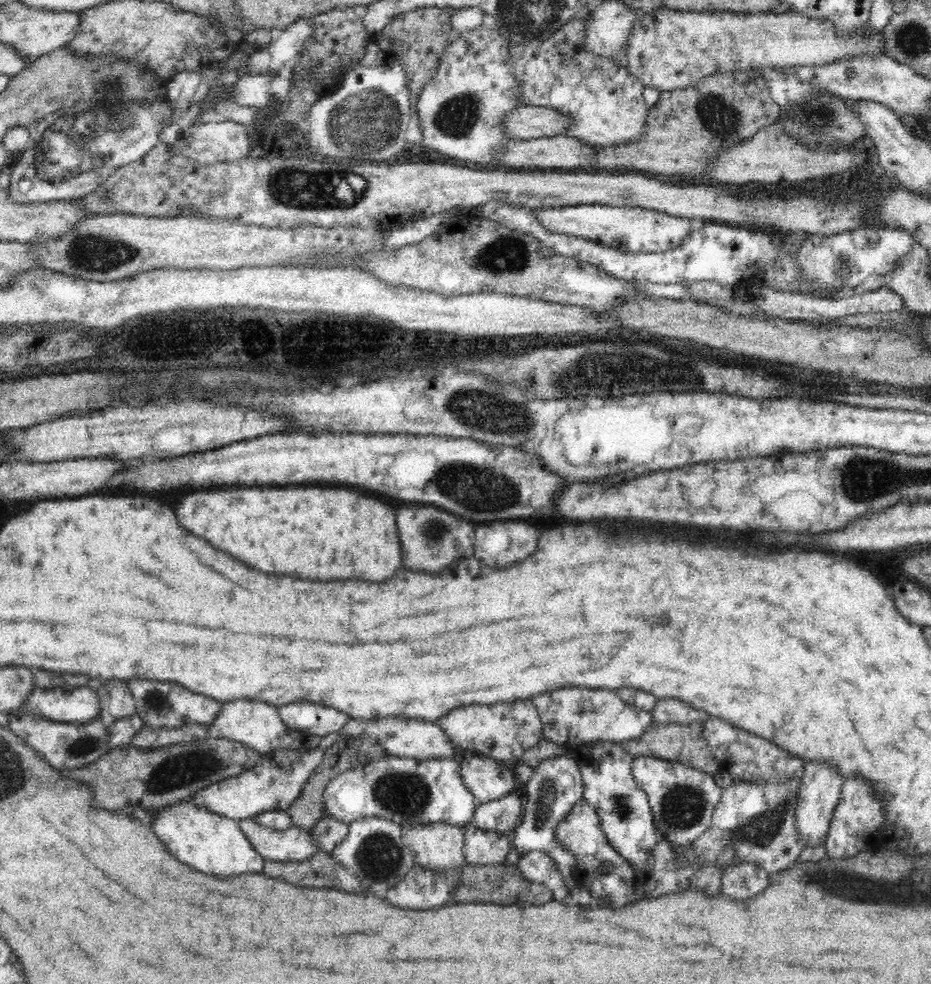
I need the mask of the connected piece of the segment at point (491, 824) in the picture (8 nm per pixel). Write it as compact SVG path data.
M511 793L499 800L478 803L469 824L474 828L487 829L506 837L522 822L525 802L518 794Z

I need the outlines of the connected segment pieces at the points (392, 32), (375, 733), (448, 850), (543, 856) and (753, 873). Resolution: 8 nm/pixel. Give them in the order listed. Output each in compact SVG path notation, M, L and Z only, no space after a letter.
M432 7L403 12L402 15L395 16L382 31L384 37L396 41L398 45L400 59L397 67L406 71L406 83L408 83L408 92L414 109L419 103L420 91L435 78L440 55L449 43L448 38L452 30L450 10Z
M392 716L378 720L350 718L343 728L347 735L366 735L374 738L388 755L412 757L418 760L432 760L433 757L460 758L462 752L450 742L439 723L421 718L401 718Z
M443 821L416 824L404 831L403 842L412 852L415 865L448 872L466 864L464 832L465 827Z
M534 851L524 854L517 862L522 876L530 882L544 884L552 891L554 900L561 902L570 898L570 890L564 882L564 877L559 873L558 867L545 852Z
M752 860L733 861L721 872L722 894L748 900L768 888L772 876Z

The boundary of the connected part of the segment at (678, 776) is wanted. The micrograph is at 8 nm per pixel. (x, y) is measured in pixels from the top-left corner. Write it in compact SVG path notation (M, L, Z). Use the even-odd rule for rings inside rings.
M646 756L633 760L632 772L635 782L647 794L659 837L666 836L672 845L690 845L710 828L723 792L713 775L676 761Z

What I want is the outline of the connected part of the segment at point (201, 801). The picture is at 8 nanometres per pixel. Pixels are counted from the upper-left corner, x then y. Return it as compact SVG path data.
M305 747L302 750L278 749L263 755L254 768L239 776L209 785L201 792L193 794L187 801L196 807L205 807L217 815L235 820L252 819L264 812L287 812L290 806L301 796L312 772L320 766L325 755L324 750Z

